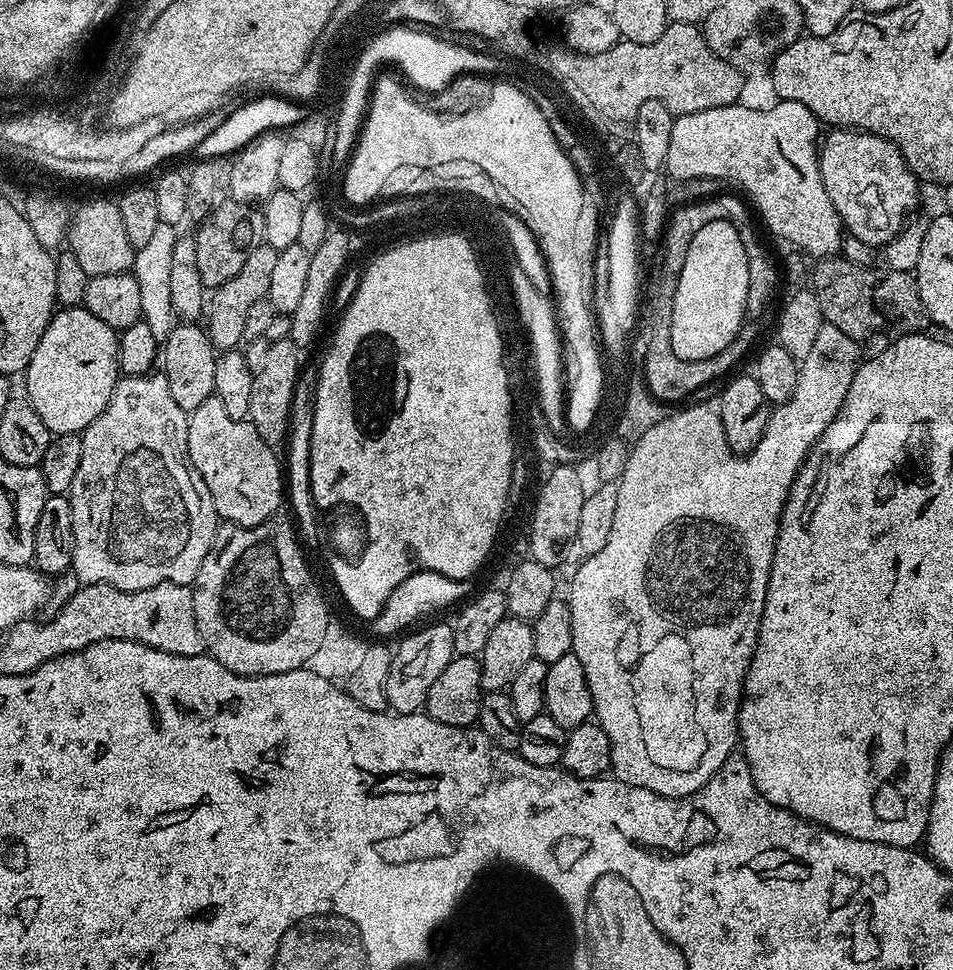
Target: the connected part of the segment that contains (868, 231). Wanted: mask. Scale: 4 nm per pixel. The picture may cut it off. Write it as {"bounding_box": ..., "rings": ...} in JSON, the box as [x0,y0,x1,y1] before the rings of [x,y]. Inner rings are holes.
{"bounding_box":[818,130,921,246],"rings":[[[859,130],[829,132],[832,133],[825,140],[823,137],[818,148],[820,173],[822,186],[826,186],[826,194],[830,194],[841,224],[849,236],[873,246],[887,246],[911,217],[908,215],[916,204],[921,185],[886,137]]]}

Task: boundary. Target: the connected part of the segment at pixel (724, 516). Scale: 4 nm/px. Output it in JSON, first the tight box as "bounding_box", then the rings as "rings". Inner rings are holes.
{"bounding_box":[566,323,862,796],"rings":[[[825,323],[818,330],[818,339],[806,358],[799,361],[798,386],[785,404],[777,404],[771,409],[766,430],[758,446],[747,454],[737,454],[726,442],[720,413],[715,407],[707,408],[696,404],[681,412],[672,412],[642,434],[640,440],[631,445],[625,472],[618,481],[618,511],[614,513],[614,526],[610,538],[598,554],[581,559],[580,569],[572,576],[572,589],[566,593],[568,609],[572,615],[571,655],[582,662],[592,695],[592,710],[595,723],[606,730],[612,751],[611,775],[630,786],[638,786],[659,796],[689,796],[712,781],[712,776],[734,755],[738,748],[736,715],[740,713],[740,697],[744,695],[744,679],[756,649],[756,639],[760,633],[762,610],[766,602],[766,590],[772,573],[776,539],[780,529],[780,519],[784,513],[784,503],[790,490],[797,483],[800,463],[815,449],[820,435],[830,426],[830,422],[842,410],[842,402],[850,390],[850,382],[862,360],[862,348],[857,341],[850,339],[842,330]]]}

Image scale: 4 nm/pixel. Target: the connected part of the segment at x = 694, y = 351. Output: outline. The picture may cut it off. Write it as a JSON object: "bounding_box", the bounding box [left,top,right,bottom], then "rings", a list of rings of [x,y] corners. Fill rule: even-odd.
{"bounding_box":[666,221,748,360],"rings":[[[707,221],[686,250],[686,262],[682,262],[682,274],[678,278],[677,293],[674,295],[673,318],[668,324],[666,337],[672,353],[683,360],[705,360],[720,354],[745,324],[748,285],[746,249],[738,230],[730,221]]]}

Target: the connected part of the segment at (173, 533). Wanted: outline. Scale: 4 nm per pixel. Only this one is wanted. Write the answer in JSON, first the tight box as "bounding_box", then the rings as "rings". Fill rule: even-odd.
{"bounding_box":[70,370,218,592],"rings":[[[156,370],[146,376],[121,375],[116,381],[114,394],[110,394],[110,402],[94,422],[84,429],[80,436],[82,442],[82,463],[78,466],[78,474],[74,474],[70,499],[74,514],[74,554],[72,555],[71,575],[80,579],[81,585],[109,584],[118,590],[137,592],[159,584],[187,584],[195,580],[202,566],[202,558],[210,550],[216,537],[218,517],[214,510],[214,502],[210,498],[210,490],[206,490],[206,482],[202,482],[202,474],[190,462],[188,457],[188,413],[174,402],[170,395],[170,386],[166,386],[163,371]]]}

